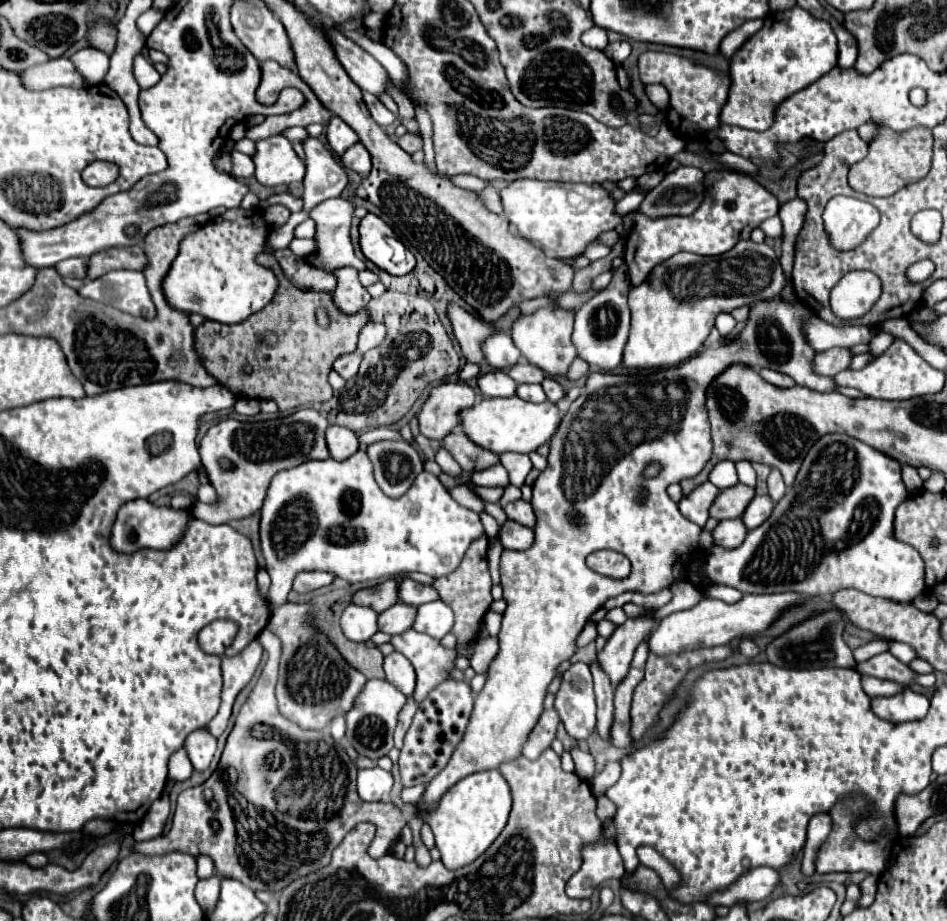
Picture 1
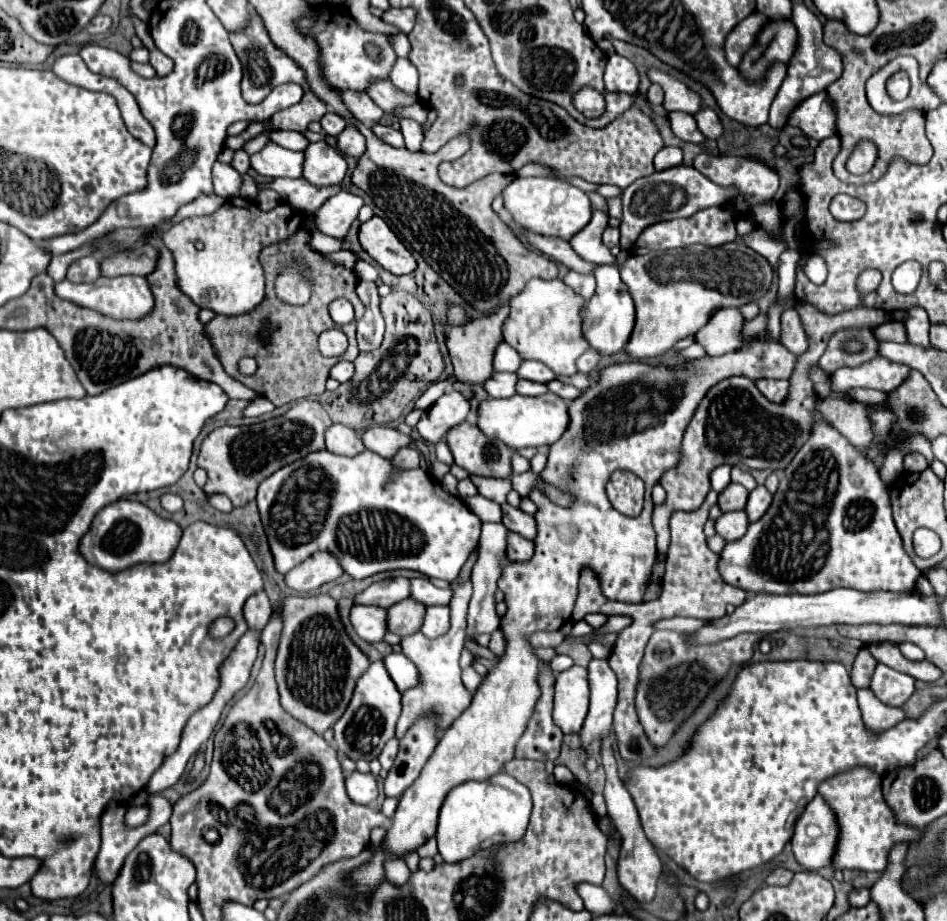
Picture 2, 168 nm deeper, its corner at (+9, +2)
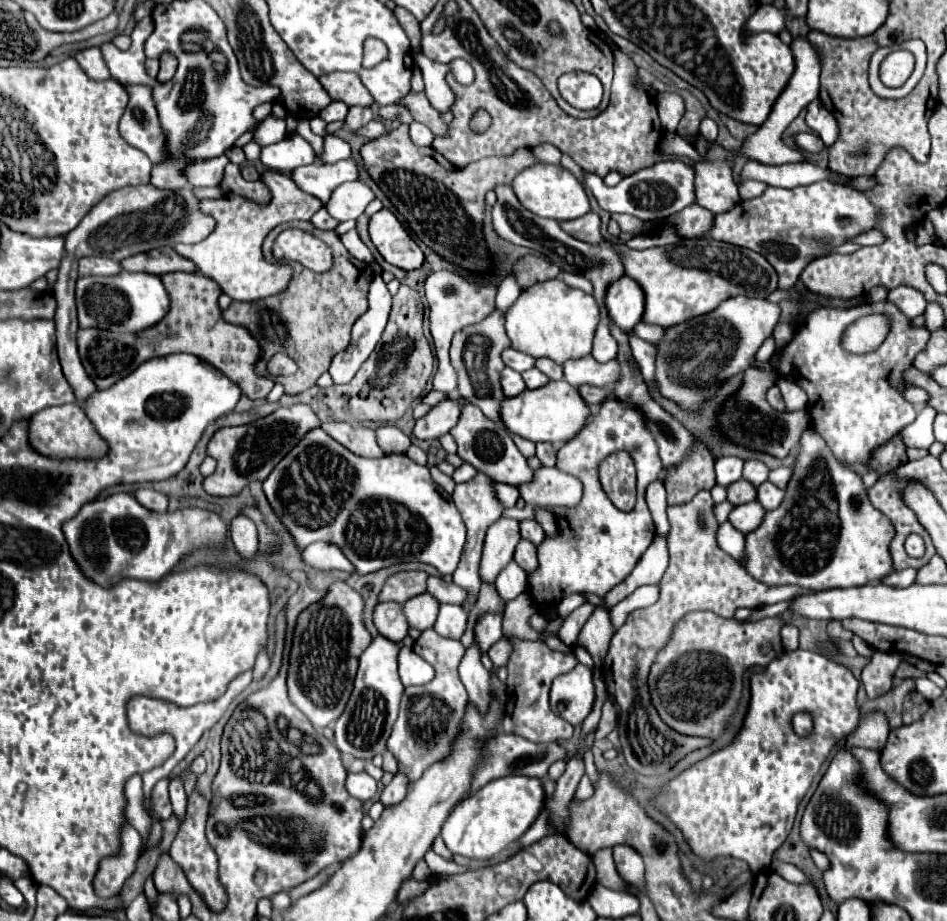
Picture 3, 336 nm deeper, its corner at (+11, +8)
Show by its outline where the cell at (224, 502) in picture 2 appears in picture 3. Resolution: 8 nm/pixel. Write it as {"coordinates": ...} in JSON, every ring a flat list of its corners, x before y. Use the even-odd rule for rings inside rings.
{"coordinates":[[235,516,231,522,231,540,237,554,245,560,253,560,257,554,257,530,249,518]]}

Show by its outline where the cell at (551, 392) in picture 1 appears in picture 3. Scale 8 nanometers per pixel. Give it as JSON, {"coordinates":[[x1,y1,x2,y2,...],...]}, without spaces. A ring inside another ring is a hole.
{"coordinates":[[579,386,579,392,583,396,583,400,591,406,591,408,597,408,601,406,601,402,605,402,607,398,613,396,613,390,611,388,597,388,597,386]]}

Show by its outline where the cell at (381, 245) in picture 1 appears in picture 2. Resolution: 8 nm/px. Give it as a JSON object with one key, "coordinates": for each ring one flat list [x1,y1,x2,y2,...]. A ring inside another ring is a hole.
{"coordinates":[[379,216,361,224,359,242,363,250,391,274,411,274,417,266,411,252]]}

